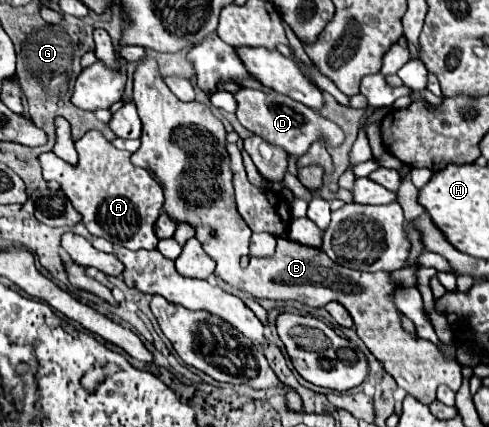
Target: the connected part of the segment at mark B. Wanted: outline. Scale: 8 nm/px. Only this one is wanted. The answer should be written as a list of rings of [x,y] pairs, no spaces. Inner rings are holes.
[[[153,58],[141,60],[133,78],[133,102],[137,104],[143,122],[141,146],[131,154],[131,164],[147,168],[165,192],[163,210],[177,222],[187,222],[195,228],[203,250],[215,260],[215,274],[229,286],[267,300],[297,300],[311,308],[325,306],[331,300],[341,302],[353,322],[359,338],[379,358],[385,370],[397,384],[423,404],[435,400],[441,384],[453,392],[461,388],[461,364],[445,358],[435,344],[413,338],[401,328],[399,310],[389,294],[393,284],[387,272],[357,272],[335,264],[321,248],[297,244],[293,240],[279,240],[277,252],[269,258],[255,258],[249,254],[251,228],[235,210],[235,190],[231,174],[231,158],[225,148],[225,128],[211,110],[201,102],[181,102],[157,74]]]

